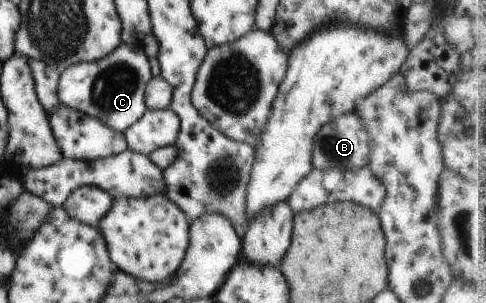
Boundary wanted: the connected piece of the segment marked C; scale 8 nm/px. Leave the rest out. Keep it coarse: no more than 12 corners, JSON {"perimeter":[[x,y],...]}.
{"perimeter":[[142,47],[67,67],[60,104],[124,133],[145,114]]}

